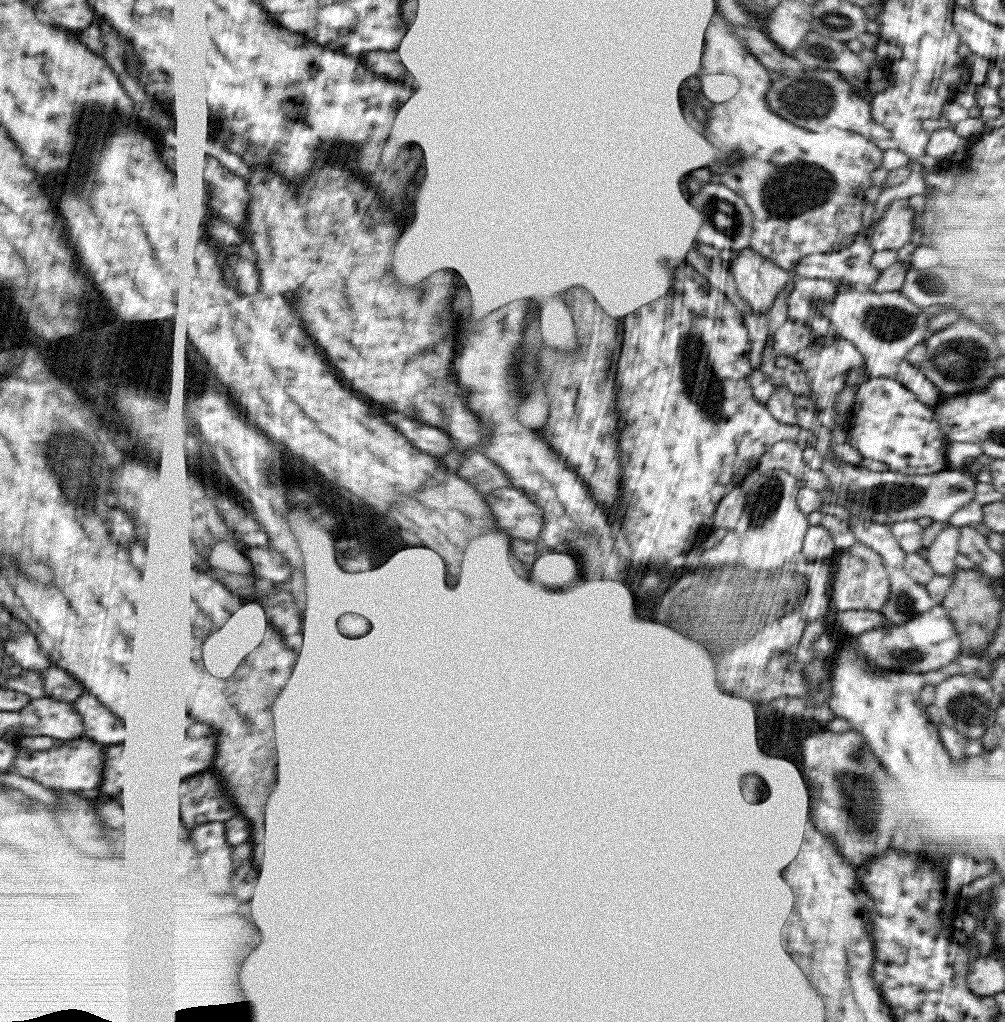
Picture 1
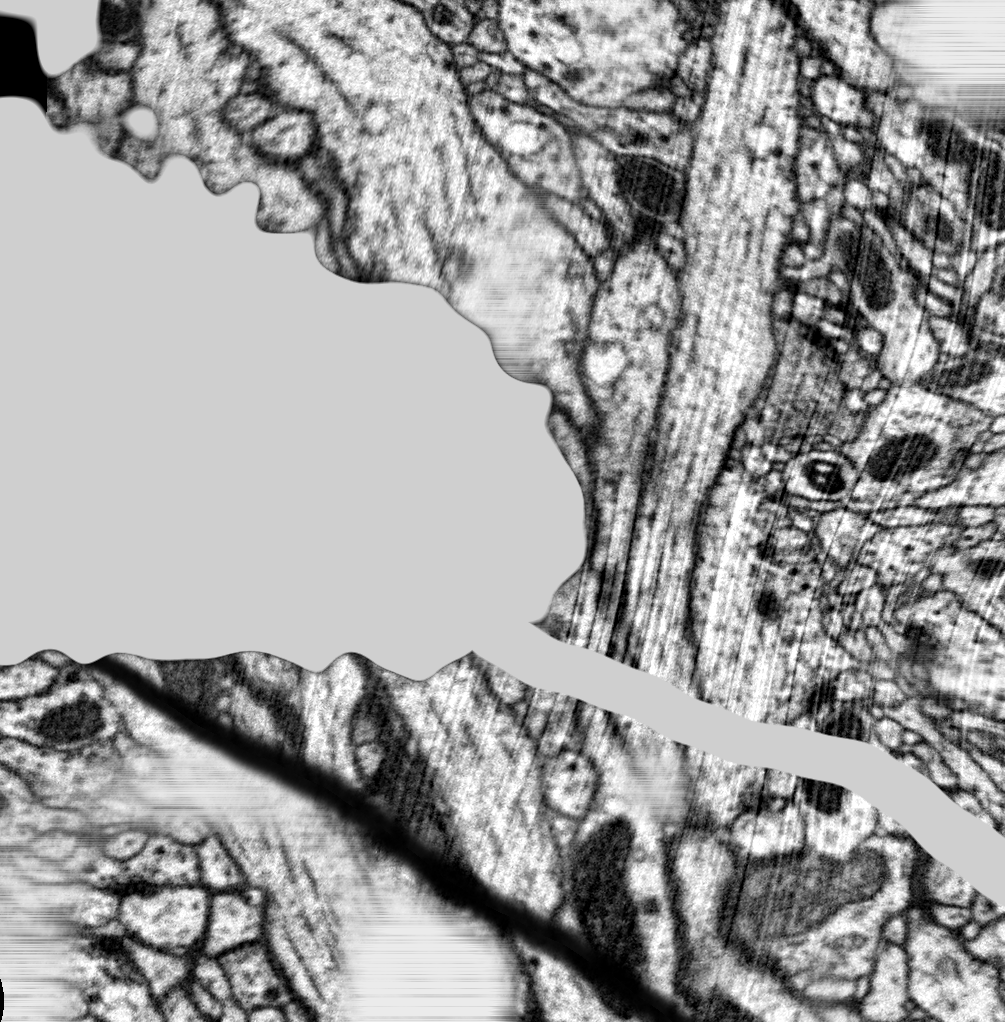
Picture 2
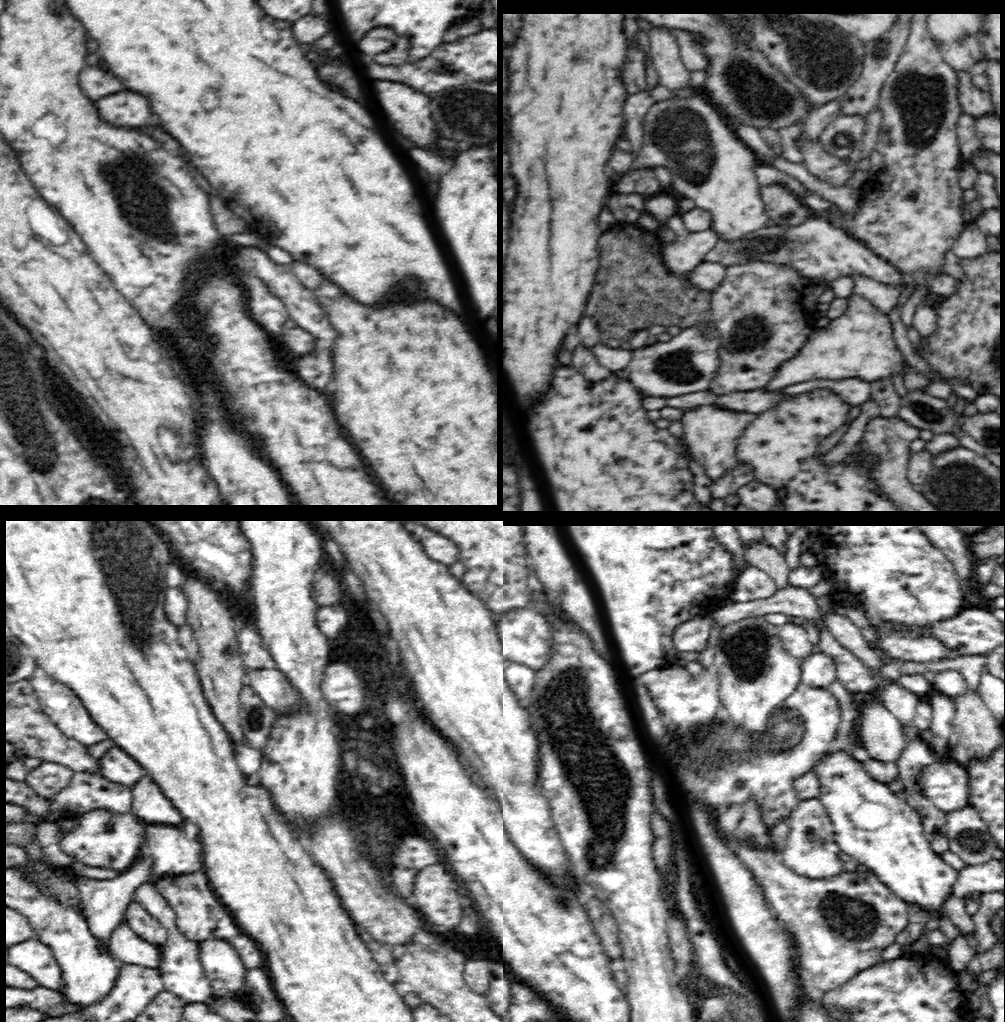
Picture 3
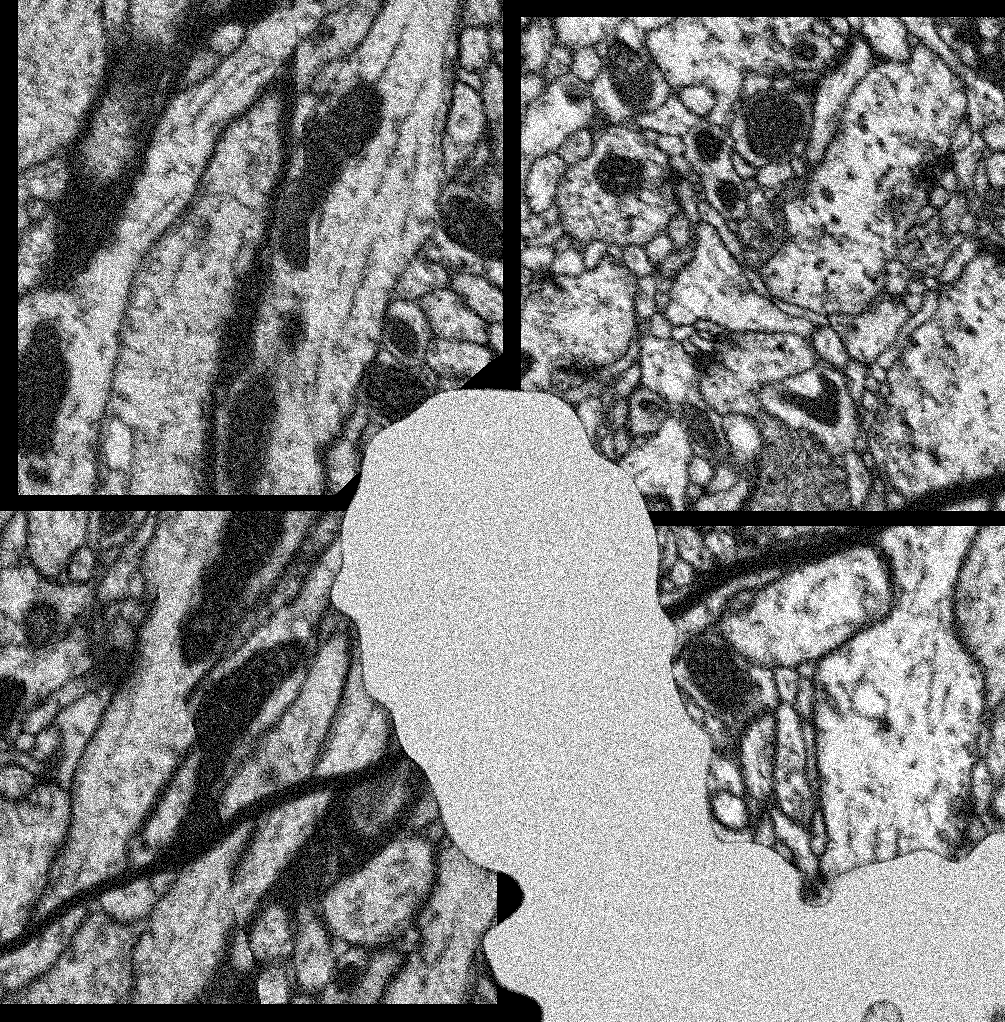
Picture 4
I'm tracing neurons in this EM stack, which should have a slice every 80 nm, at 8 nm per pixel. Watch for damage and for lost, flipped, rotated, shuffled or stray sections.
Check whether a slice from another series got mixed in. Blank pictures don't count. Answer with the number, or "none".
none

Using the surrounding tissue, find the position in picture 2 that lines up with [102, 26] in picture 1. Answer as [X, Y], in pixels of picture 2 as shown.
[324, 155]

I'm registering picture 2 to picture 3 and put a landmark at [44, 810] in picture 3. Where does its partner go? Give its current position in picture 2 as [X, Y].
[114, 879]

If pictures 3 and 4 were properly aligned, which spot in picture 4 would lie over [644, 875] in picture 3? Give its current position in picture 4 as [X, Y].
[285, 607]

